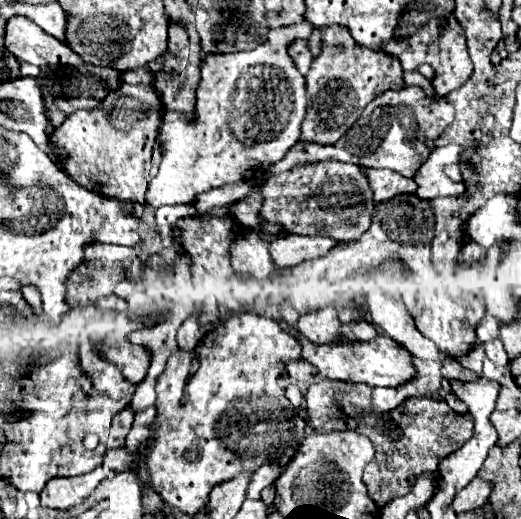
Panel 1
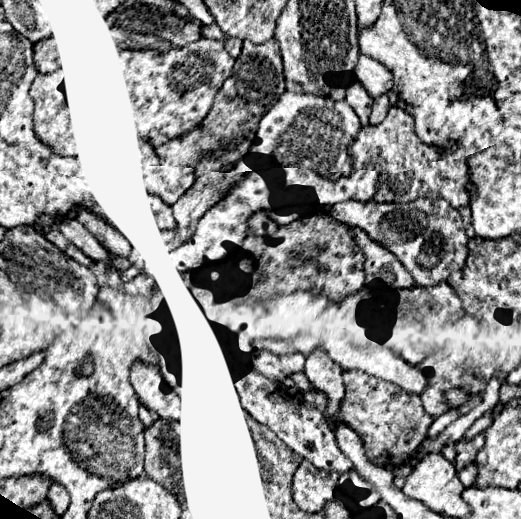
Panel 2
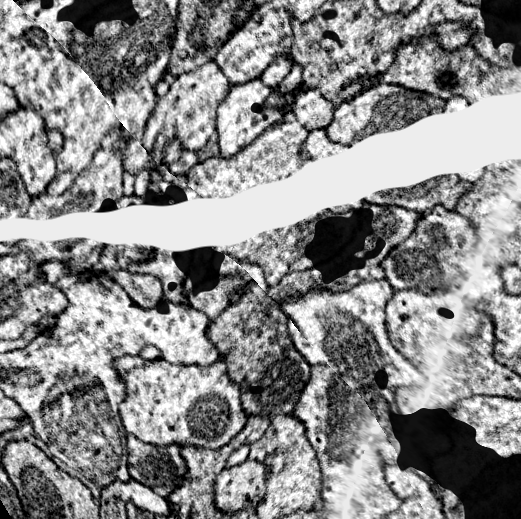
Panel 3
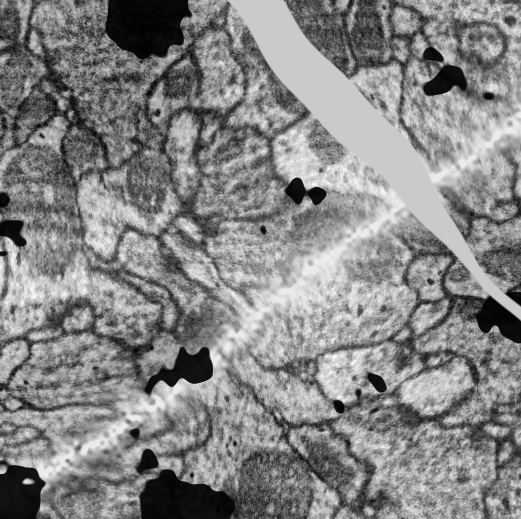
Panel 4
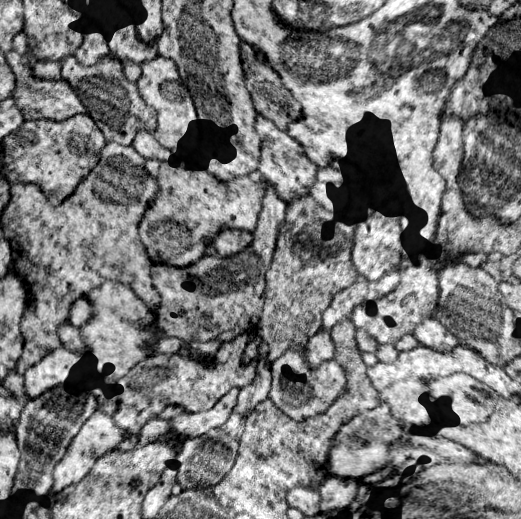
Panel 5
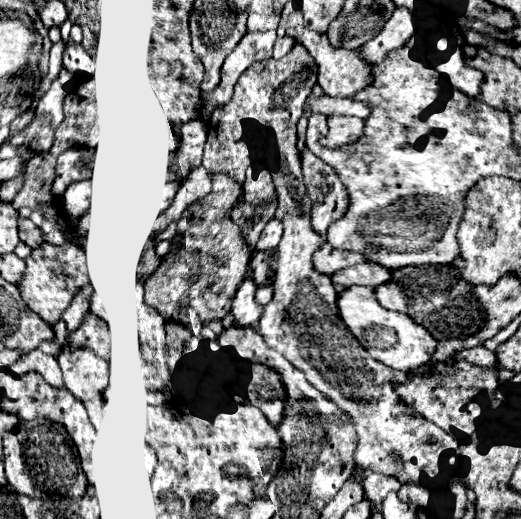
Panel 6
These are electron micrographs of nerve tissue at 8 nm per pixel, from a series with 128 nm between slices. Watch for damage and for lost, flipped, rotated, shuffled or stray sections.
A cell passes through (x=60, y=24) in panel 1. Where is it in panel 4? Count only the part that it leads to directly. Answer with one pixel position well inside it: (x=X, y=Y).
(x=178, y=89)

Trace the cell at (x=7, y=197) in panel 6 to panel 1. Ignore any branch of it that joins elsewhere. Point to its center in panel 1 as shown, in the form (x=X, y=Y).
(x=64, y=90)

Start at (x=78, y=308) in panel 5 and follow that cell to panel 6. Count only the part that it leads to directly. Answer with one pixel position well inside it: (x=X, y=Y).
(x=332, y=106)

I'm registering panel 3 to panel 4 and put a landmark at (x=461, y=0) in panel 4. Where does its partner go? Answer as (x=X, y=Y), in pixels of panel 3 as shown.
(x=515, y=433)

